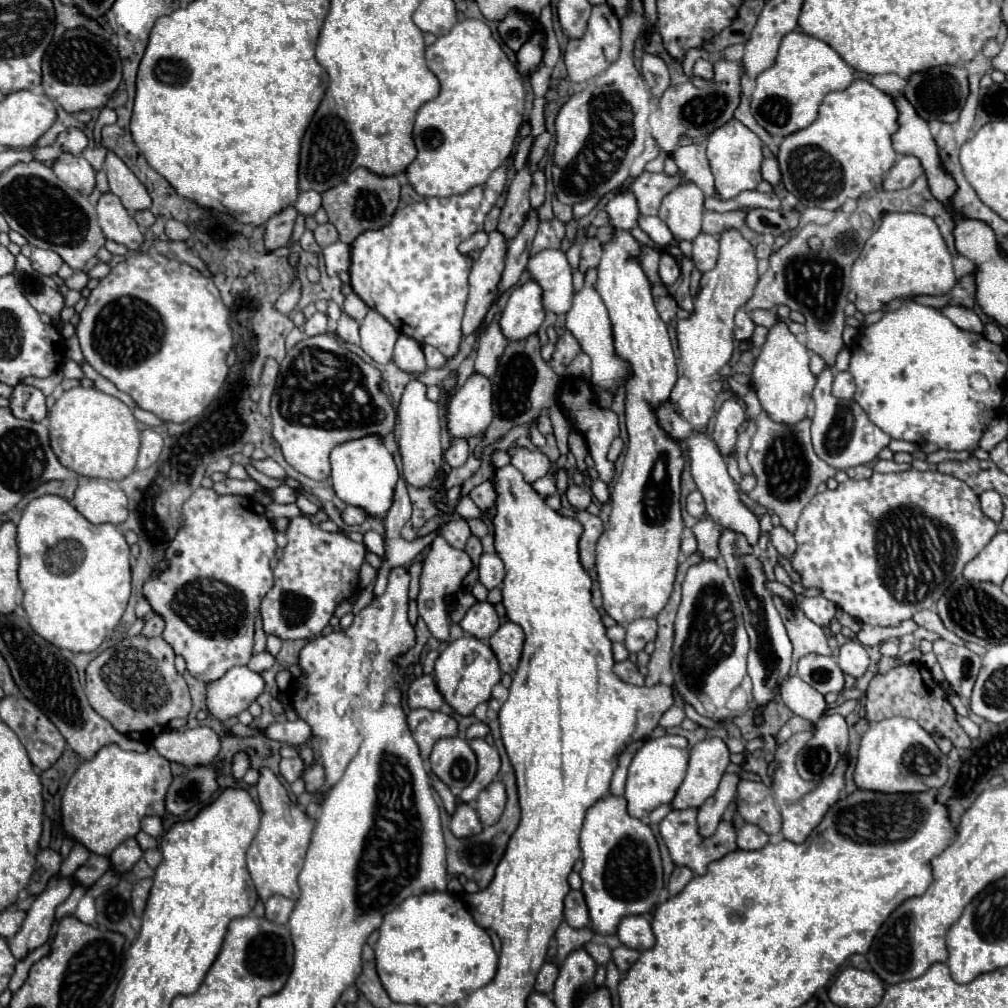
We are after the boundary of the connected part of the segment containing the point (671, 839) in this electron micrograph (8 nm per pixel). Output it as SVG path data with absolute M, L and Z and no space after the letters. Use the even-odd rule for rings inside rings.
M673 809L669 811L669 815L659 823L659 833L671 853L671 859L675 865L681 865L681 867L689 867L695 875L705 875L707 871L707 865L731 851L737 849L737 843L735 843L735 827L733 823L727 823L727 821L721 821L717 831L711 835L711 837L695 837L695 823L697 823L697 809Z

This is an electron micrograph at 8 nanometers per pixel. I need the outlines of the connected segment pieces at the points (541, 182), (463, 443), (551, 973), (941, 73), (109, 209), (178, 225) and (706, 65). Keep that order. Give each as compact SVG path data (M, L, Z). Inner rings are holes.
M539 171L533 177L533 187L531 187L531 207L539 209L545 201L545 175Z
M453 437L451 443L449 443L449 449L445 451L445 461L449 467L461 467L467 457L469 457L469 449L467 449L467 439L461 439L461 437Z
M545 963L541 967L541 971L539 971L539 975L537 975L535 991L539 991L539 993L551 993L557 975L559 975L559 969L553 963Z
M941 65L941 67L933 67L927 71L915 73L909 77L909 83L907 83L903 95L915 107L917 115L923 117L925 121L939 119L945 123L953 123L959 119L959 111L963 109L967 95L969 95L967 69L955 67L955 65Z
M103 193L97 203L97 217L103 229L103 235L109 241L125 245L129 251L139 251L145 237L135 219L123 207L121 199L113 193Z
M169 219L167 225L165 225L165 235L173 241L185 241L189 237L189 229L181 221Z
M697 59L695 67L693 67L693 75L701 75L703 79L711 79L713 73L713 63L707 59Z

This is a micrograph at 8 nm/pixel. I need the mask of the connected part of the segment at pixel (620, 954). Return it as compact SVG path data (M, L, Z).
M625 945L613 949L613 961L615 961L615 965L617 965L617 969L619 969L621 973L627 973L629 967L631 967L637 959L639 959L639 951L635 951L635 949L629 949L629 947L625 947Z

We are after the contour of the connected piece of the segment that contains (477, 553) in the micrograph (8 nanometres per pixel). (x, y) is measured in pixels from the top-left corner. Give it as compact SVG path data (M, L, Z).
M471 535L469 537L469 541L467 541L467 545L465 545L465 551L469 553L469 557L477 563L479 561L479 557L481 557L481 541L479 541L479 537L475 537L475 535Z

